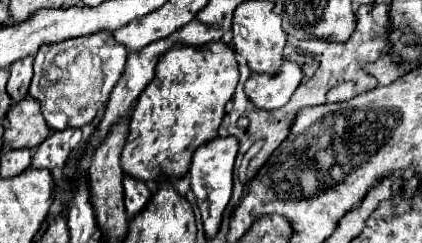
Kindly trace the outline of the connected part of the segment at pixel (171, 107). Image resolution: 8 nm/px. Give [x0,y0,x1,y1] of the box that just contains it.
[121,40,237,218]

